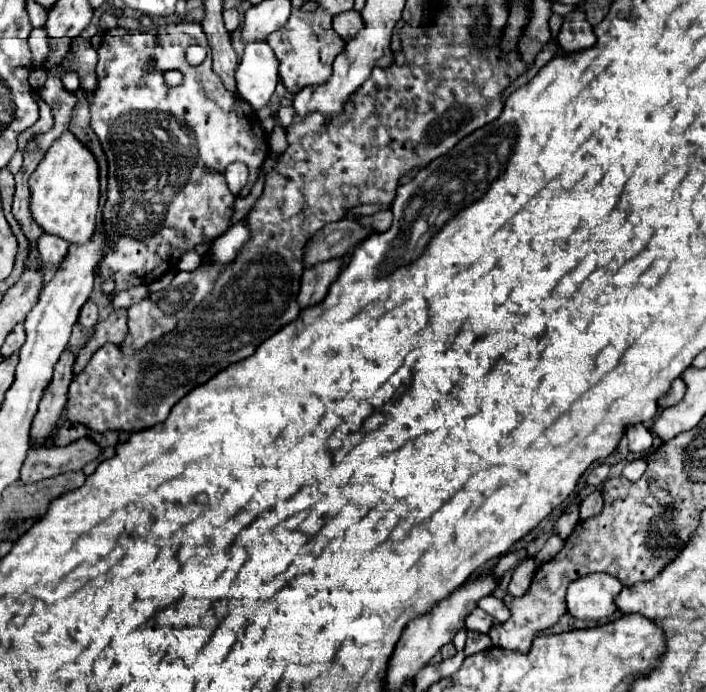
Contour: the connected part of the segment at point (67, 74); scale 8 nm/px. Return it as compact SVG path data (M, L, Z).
M73 70L61 72L59 78L61 78L61 82L63 82L63 86L65 86L67 92L75 92L79 88L79 74L75 74Z

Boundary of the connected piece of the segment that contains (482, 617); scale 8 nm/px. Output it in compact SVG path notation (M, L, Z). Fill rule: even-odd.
M475 608L467 620L465 620L465 628L467 630L477 630L477 632L489 632L489 628L493 626L493 618L489 614L485 614L483 610Z

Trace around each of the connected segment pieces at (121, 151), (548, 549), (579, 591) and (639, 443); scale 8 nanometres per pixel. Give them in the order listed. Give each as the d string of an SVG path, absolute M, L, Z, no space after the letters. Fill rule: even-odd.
M169 24L149 32L113 28L103 34L97 48L99 88L89 96L89 104L91 128L109 164L109 190L103 208L103 220L109 226L105 230L111 236L113 224L121 234L149 238L161 246L157 252L105 250L97 276L101 284L113 278L115 290L109 298L119 290L149 284L153 276L167 274L183 252L223 234L231 226L235 200L251 192L269 154L269 138L257 112L223 88L211 68L211 54L199 66L187 64L185 50L191 44L207 48L201 24ZM143 54L153 56L155 72L145 72ZM165 70L183 72L183 84L169 88L163 80ZM231 162L243 162L249 168L249 182L239 196L233 196L225 182L225 168Z
M553 534L553 536L545 542L545 546L541 548L541 552L535 554L535 562L537 562L537 566L541 566L545 560L551 560L561 548L563 548L563 538L559 538L557 534Z
M587 574L587 578L579 578L571 582L567 590L567 610L571 616L579 620L601 620L611 618L617 612L615 598L623 590L623 584L617 578L611 578L609 574Z
M633 424L633 426L629 426L625 434L627 434L627 438L629 438L629 450L631 450L633 454L645 452L645 450L649 450L651 444L653 444L653 436L651 436L649 428L645 428L643 424Z

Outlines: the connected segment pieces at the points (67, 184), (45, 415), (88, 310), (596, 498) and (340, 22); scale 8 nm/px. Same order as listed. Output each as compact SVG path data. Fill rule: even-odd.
M63 132L29 176L29 212L33 220L45 234L59 236L69 244L87 244L95 232L95 214L99 208L97 178L99 172L93 154L71 132Z
M63 352L59 362L55 364L53 380L43 392L43 398L39 402L39 410L31 424L31 448L41 448L47 444L47 440L53 436L57 420L67 404L67 390L73 380L71 366L75 362L75 356L71 352Z
M87 300L83 304L83 308L81 308L79 324L85 326L85 328L91 328L91 326L95 326L95 322L97 322L97 306L91 300Z
M595 490L595 492L591 492L591 494L581 502L581 506L579 506L579 518L581 518L581 520L593 518L593 516L597 516L597 514L603 510L603 506L605 506L605 498L603 498L603 494L601 494L599 490Z
M351 10L351 12L343 12L339 16L333 18L333 30L343 38L343 40L349 40L357 34L357 30L361 30L365 24L363 24L363 18L359 12Z

